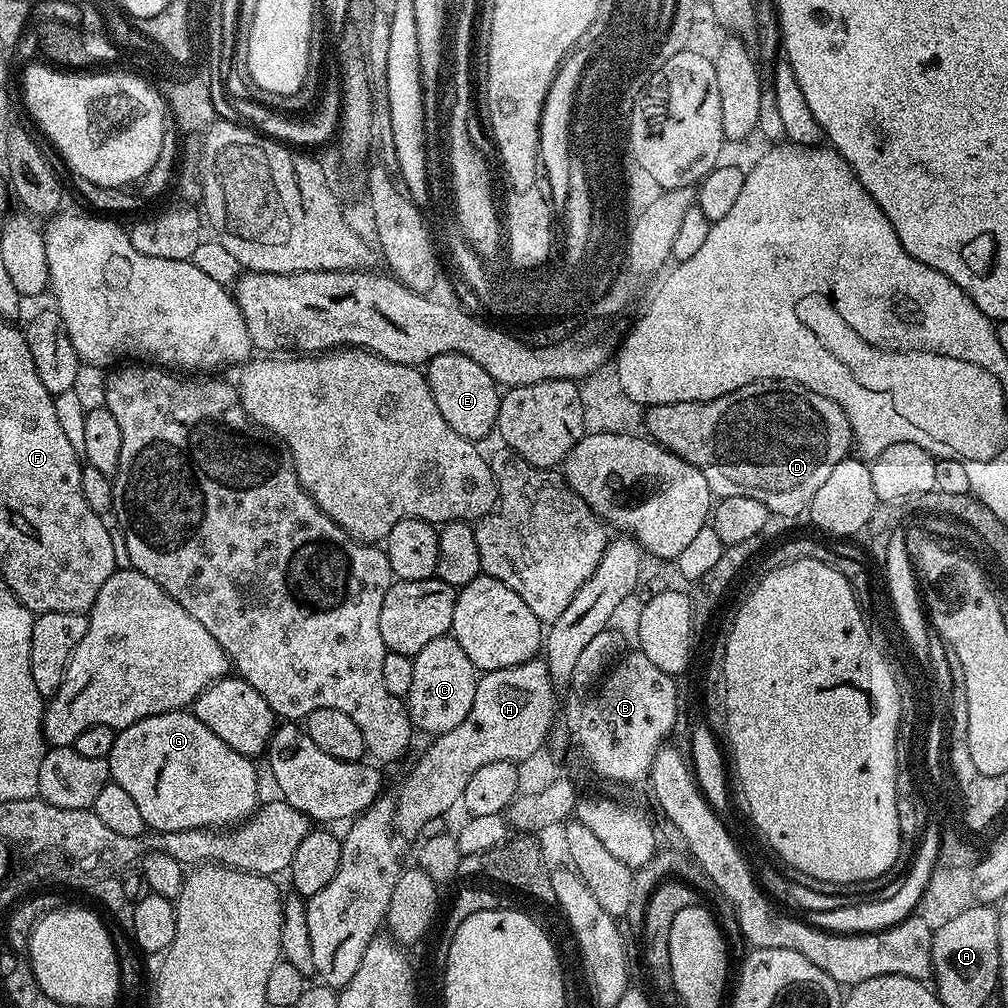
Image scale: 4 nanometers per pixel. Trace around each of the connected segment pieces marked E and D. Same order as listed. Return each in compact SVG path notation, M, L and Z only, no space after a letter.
M453 352L435 356L426 365L426 379L442 418L462 438L475 442L494 431L502 392L478 362Z
M757 380L738 390L730 390L722 394L722 398L714 398L706 402L678 402L677 404L654 404L644 413L643 431L657 444L662 445L667 452L673 452L678 458L690 462L706 478L706 486L710 486L713 497L745 496L746 498L758 498L762 506L766 506L773 517L776 516L801 516L807 513L814 494L818 494L818 486L826 482L830 470L838 466L838 462L849 459L854 448L852 427L846 418L846 414L830 398L818 394L801 384L794 384L790 380Z

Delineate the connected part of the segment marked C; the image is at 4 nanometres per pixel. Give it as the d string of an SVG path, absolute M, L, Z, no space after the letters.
M450 634L442 638L434 638L434 642L422 646L422 650L418 650L418 654L412 657L412 665L414 666L414 679L410 685L406 703L413 729L420 731L421 728L424 732L432 732L431 734L454 730L454 726L458 726L458 722L462 722L466 714L470 714L478 679L478 669L470 662L470 658L466 658L466 650L462 650L462 646L458 646L458 642Z

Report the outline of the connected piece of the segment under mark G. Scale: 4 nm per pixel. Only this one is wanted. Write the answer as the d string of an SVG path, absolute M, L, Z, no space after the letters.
M188 710L154 714L150 718L142 718L130 726L119 729L116 734L116 741L114 742L114 750L110 750L107 761L111 783L122 786L122 790L126 790L126 794L130 794L130 799L137 804L139 812L142 813L142 822L153 833L194 830L195 828L224 830L251 816L262 800L262 797L260 797L260 776L256 773L255 766L252 765L255 764L253 757L238 754L238 750L226 746L226 742L222 742L222 738L218 738L218 734L214 734L214 730L210 730L210 726L202 726L200 719Z

